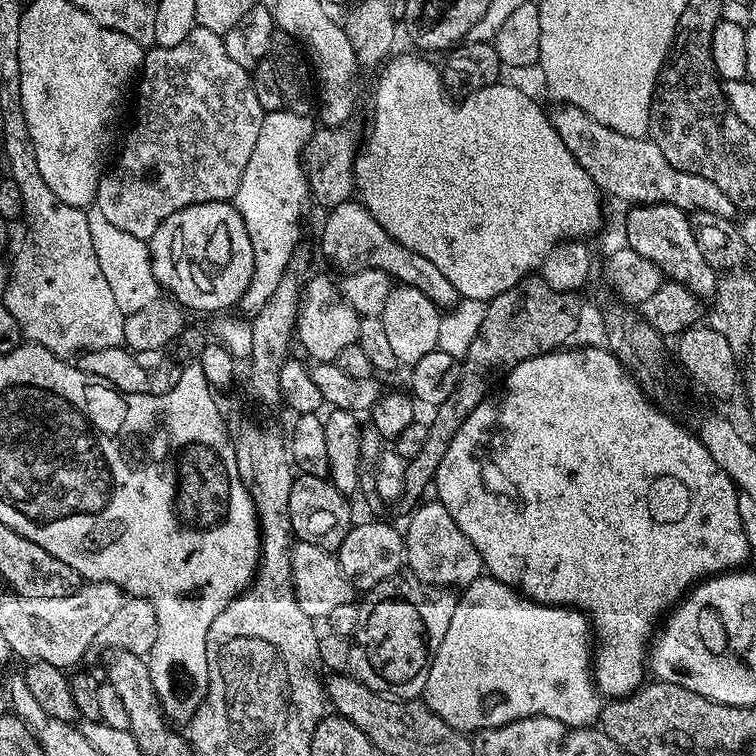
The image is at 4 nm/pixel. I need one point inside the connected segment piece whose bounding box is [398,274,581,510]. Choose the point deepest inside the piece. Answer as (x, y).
(531, 319)

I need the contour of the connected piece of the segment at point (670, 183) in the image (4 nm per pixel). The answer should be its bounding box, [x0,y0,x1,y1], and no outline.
[551,104,738,218]

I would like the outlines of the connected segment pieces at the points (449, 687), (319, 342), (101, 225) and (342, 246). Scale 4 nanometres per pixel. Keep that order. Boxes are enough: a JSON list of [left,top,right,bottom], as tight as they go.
[[423,578,594,734],[296,276,361,362],[87,206,162,314],[320,200,460,310]]

